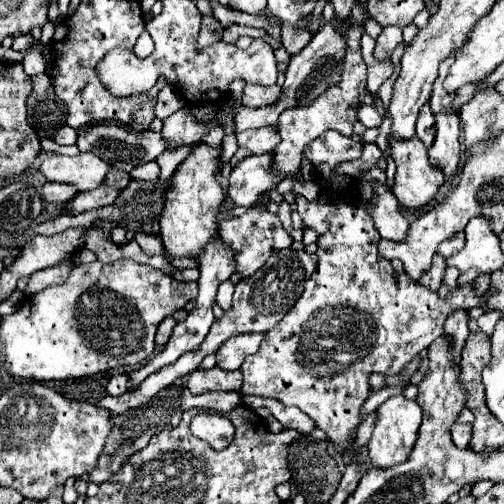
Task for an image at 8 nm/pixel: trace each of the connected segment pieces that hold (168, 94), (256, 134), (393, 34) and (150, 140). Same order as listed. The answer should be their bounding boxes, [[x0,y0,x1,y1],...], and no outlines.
[[155,86,185,120],[235,128,279,154],[373,26,403,62],[77,124,167,172]]

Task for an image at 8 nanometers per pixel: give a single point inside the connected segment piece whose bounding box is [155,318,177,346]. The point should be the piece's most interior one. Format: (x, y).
(164, 331)

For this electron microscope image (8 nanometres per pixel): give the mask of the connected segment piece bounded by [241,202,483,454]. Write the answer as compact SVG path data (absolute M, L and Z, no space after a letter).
M339 204L327 222L331 224L329 232L317 240L317 272L305 282L303 296L285 318L265 332L259 352L245 358L241 392L299 406L343 454L351 448L347 444L349 432L361 422L359 410L367 400L369 374L403 370L443 334L447 314L455 308L475 308L483 296L467 286L441 298L407 274L399 276L389 260L379 258L377 242L381 236L361 204Z

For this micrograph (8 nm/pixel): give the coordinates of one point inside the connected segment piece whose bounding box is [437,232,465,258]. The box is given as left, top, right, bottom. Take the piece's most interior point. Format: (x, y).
(451, 245)

